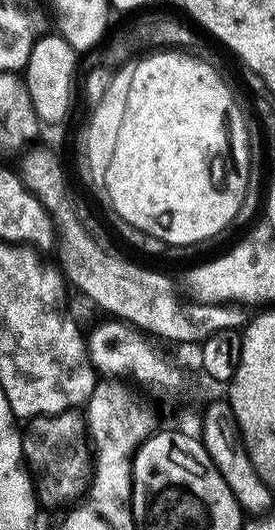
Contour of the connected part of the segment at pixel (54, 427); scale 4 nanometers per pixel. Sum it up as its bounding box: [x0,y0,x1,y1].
[22,411,94,508]

